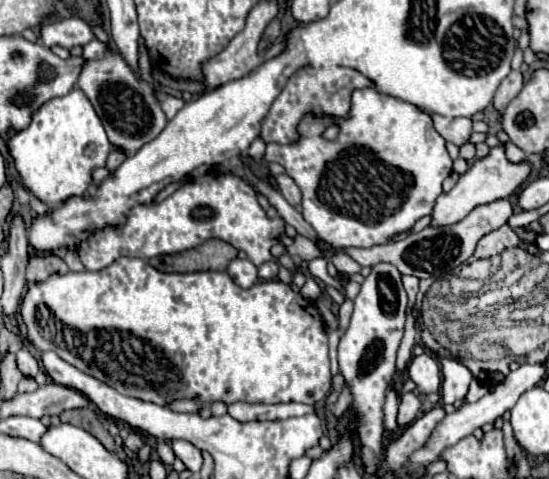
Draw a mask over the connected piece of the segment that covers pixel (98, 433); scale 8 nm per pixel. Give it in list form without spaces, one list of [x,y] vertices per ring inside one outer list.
[[[84,407],[84,409],[72,409],[72,411],[64,411],[60,415],[60,421],[62,423],[72,423],[76,427],[82,427],[84,431],[92,433],[108,451],[116,453],[116,447],[114,447],[114,439],[112,435],[104,429],[104,425],[98,421],[98,415],[92,407]]]

